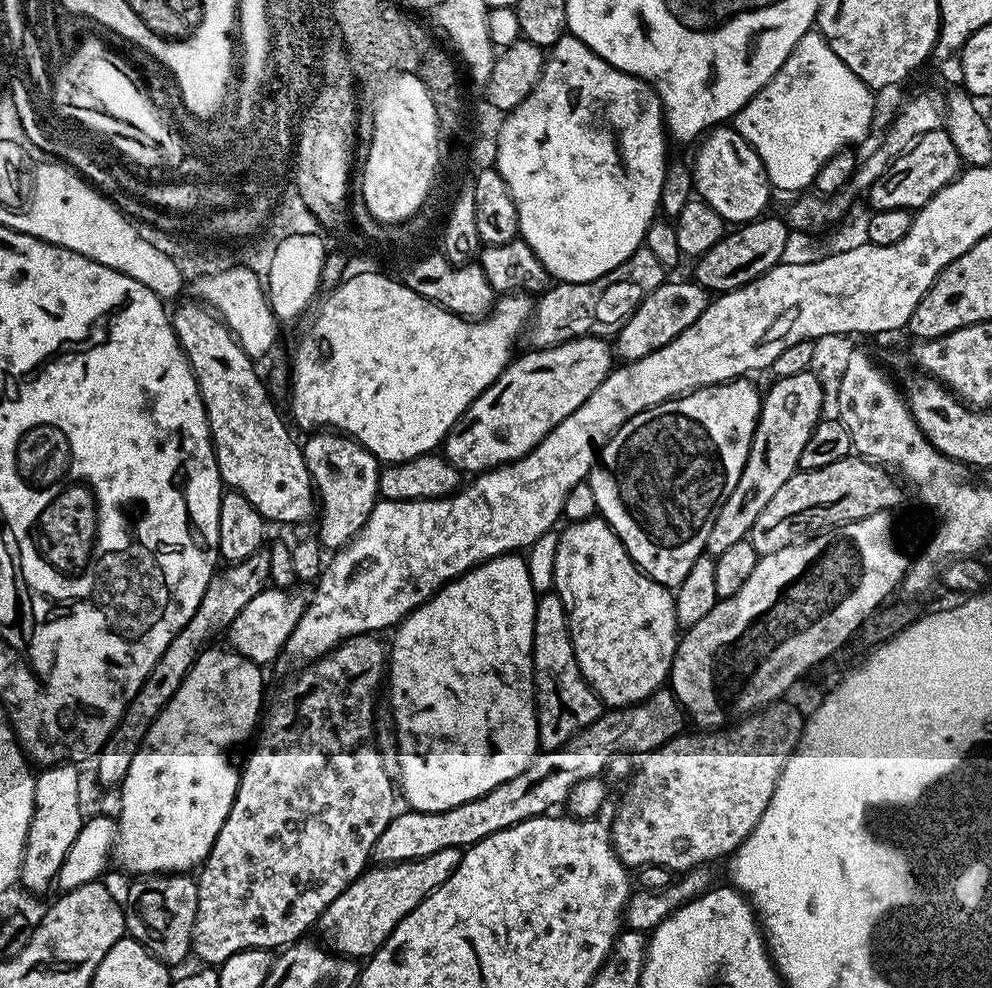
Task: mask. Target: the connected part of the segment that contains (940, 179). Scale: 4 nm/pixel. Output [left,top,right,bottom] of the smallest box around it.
[866,127,962,210]

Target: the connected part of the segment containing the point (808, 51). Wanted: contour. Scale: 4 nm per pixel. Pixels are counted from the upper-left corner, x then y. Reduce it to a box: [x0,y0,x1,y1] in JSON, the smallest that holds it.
[734,30,876,194]

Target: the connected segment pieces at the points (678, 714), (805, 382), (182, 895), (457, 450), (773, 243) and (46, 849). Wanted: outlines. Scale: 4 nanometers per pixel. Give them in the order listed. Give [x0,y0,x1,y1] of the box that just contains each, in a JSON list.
[[372,686,685,865],[707,371,820,558],[123,874,198,966],[442,334,614,474],[690,218,790,294],[19,763,86,892]]

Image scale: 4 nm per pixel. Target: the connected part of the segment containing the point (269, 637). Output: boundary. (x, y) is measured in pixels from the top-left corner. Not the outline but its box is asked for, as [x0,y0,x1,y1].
[226,587,306,666]

